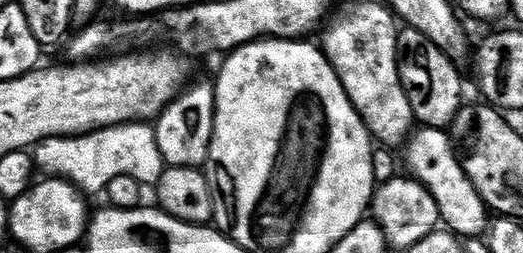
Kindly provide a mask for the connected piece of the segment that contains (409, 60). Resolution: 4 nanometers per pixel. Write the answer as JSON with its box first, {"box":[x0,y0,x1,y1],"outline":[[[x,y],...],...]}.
{"box":[397,38,465,129],"outline":[[[424,38],[423,42],[397,42],[397,46],[401,46],[401,86],[409,98],[409,106],[413,106],[416,121],[428,128],[446,129],[455,121],[456,114],[465,104],[460,69],[441,50],[437,50],[429,38]]]}

